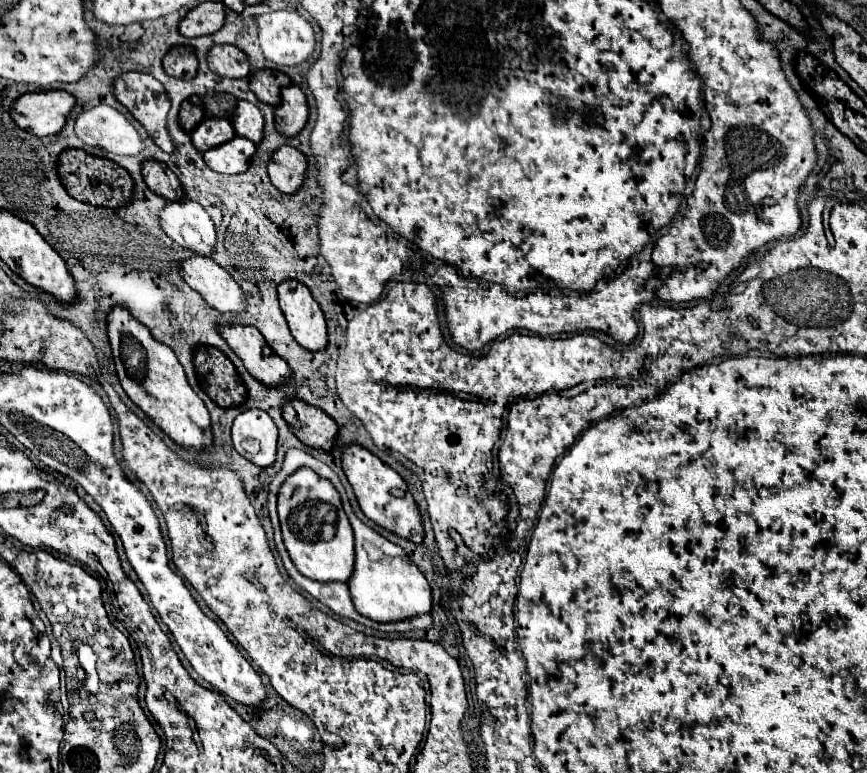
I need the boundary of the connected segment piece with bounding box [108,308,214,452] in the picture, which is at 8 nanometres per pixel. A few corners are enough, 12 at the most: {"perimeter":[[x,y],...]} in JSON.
{"perimeter":[[126,308],[108,314],[130,400],[178,446],[212,448],[176,354]]}

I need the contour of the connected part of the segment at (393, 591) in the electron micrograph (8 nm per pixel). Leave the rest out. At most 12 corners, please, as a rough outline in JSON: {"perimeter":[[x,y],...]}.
{"perimeter":[[346,514],[348,588],[376,622],[432,612],[430,584],[400,546]]}

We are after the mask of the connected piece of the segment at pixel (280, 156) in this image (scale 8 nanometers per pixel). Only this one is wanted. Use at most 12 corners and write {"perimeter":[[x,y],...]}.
{"perimeter":[[280,146],[268,176],[280,192],[304,186],[308,162],[292,146]]}

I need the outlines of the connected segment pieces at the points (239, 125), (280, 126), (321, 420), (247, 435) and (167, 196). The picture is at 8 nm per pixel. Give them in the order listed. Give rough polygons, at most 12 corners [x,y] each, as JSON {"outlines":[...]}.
{"outlines":[[[238,102],[232,126],[238,136],[260,144],[264,116]],[[300,86],[284,88],[276,130],[294,138],[306,126],[308,102]],[[294,400],[284,416],[306,446],[332,450],[338,424],[320,408]],[[262,410],[232,424],[238,454],[260,468],[276,460],[278,428]],[[144,162],[144,182],[164,200],[184,198],[180,180],[162,162]]]}

